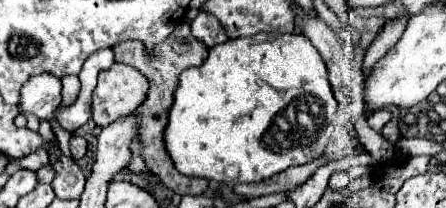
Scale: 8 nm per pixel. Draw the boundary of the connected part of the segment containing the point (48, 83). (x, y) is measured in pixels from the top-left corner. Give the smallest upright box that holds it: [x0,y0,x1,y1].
[18,73,72,158]

